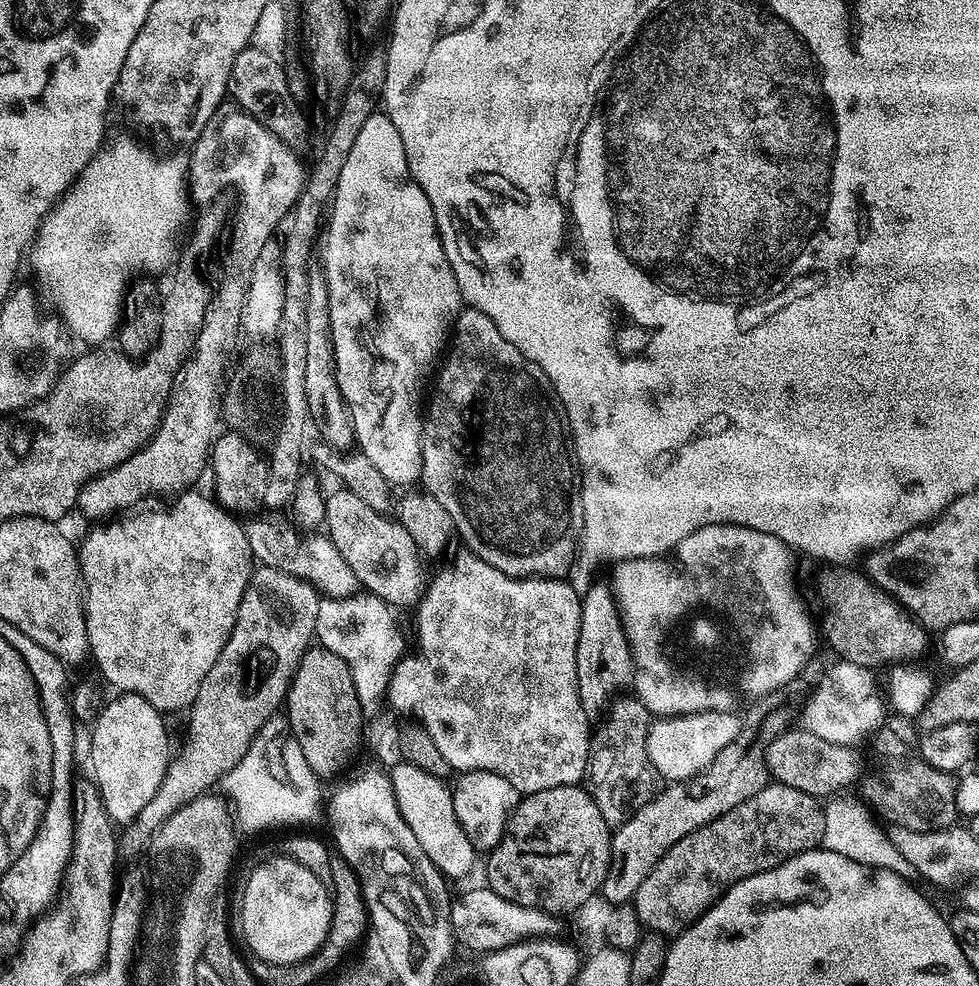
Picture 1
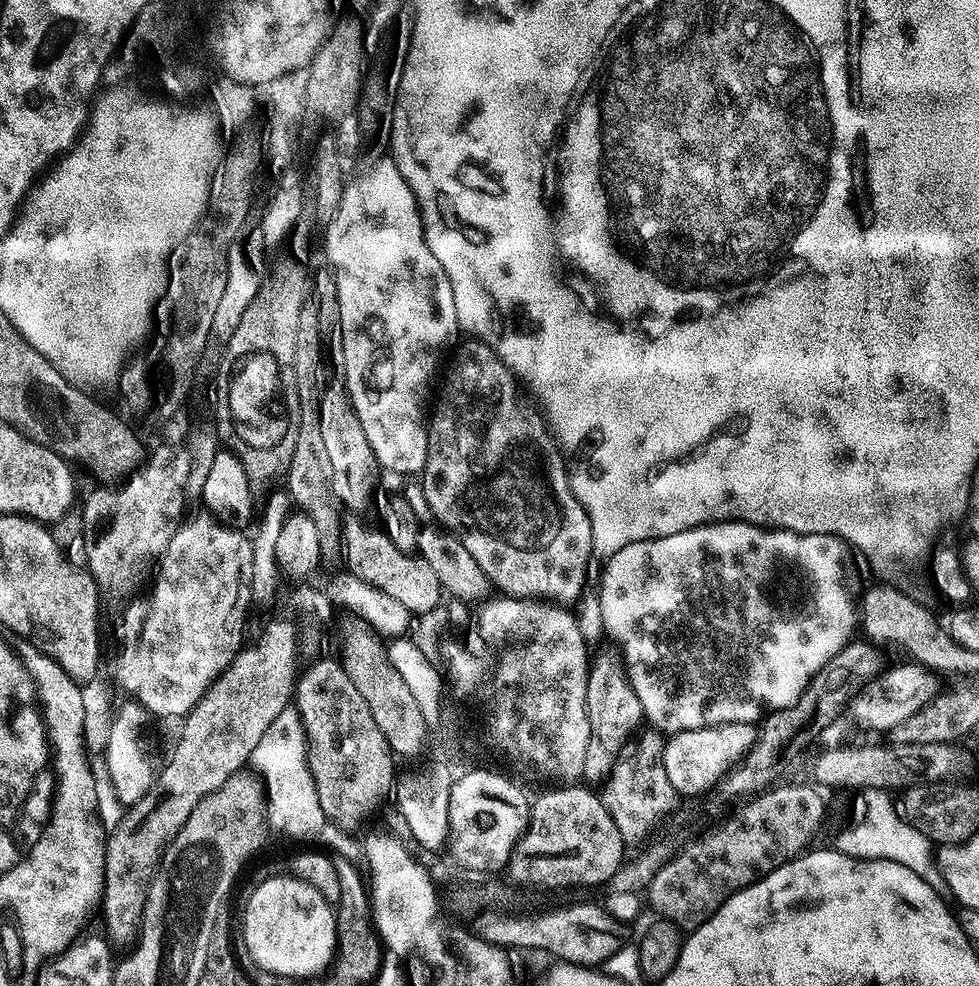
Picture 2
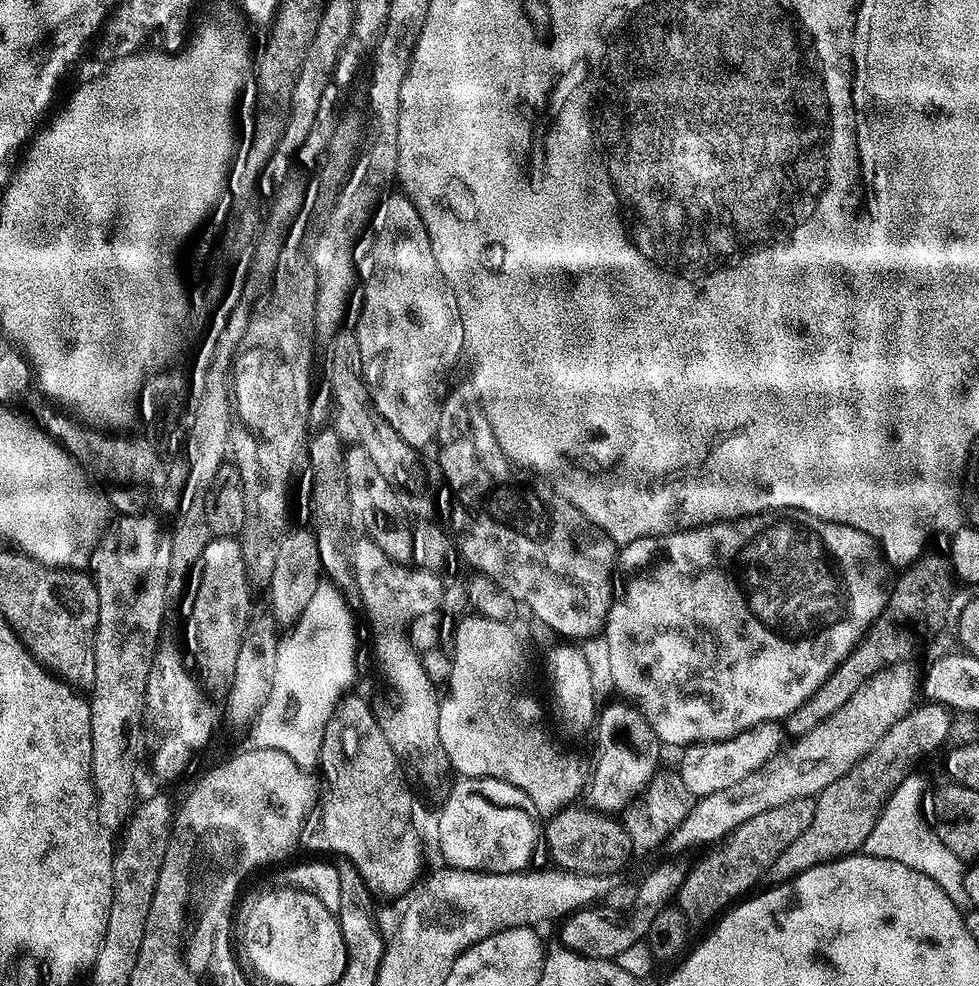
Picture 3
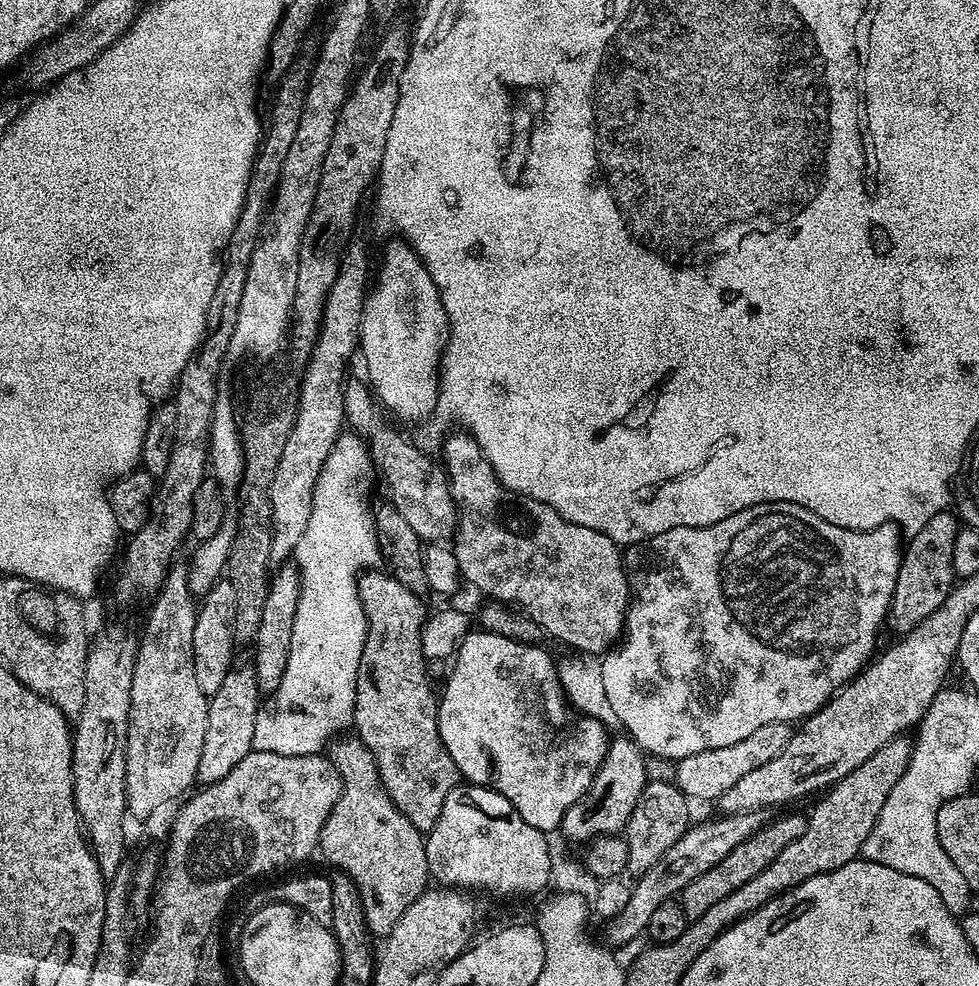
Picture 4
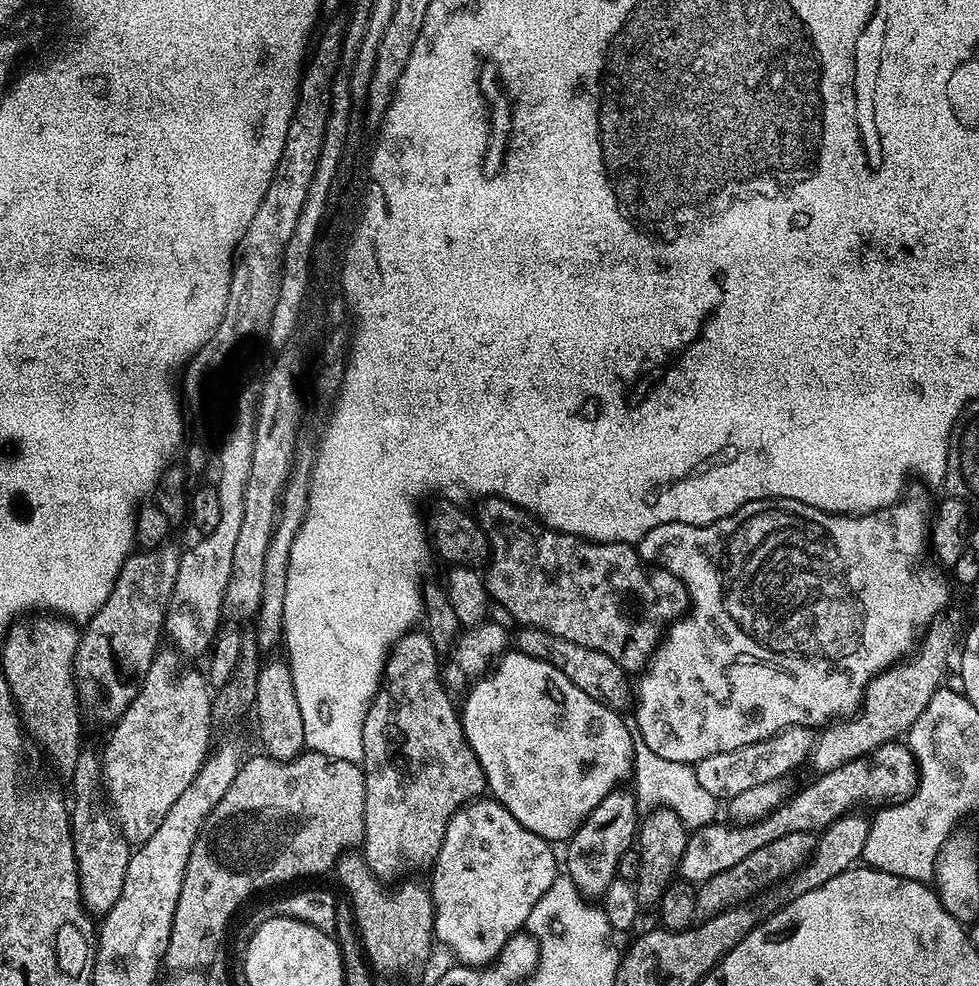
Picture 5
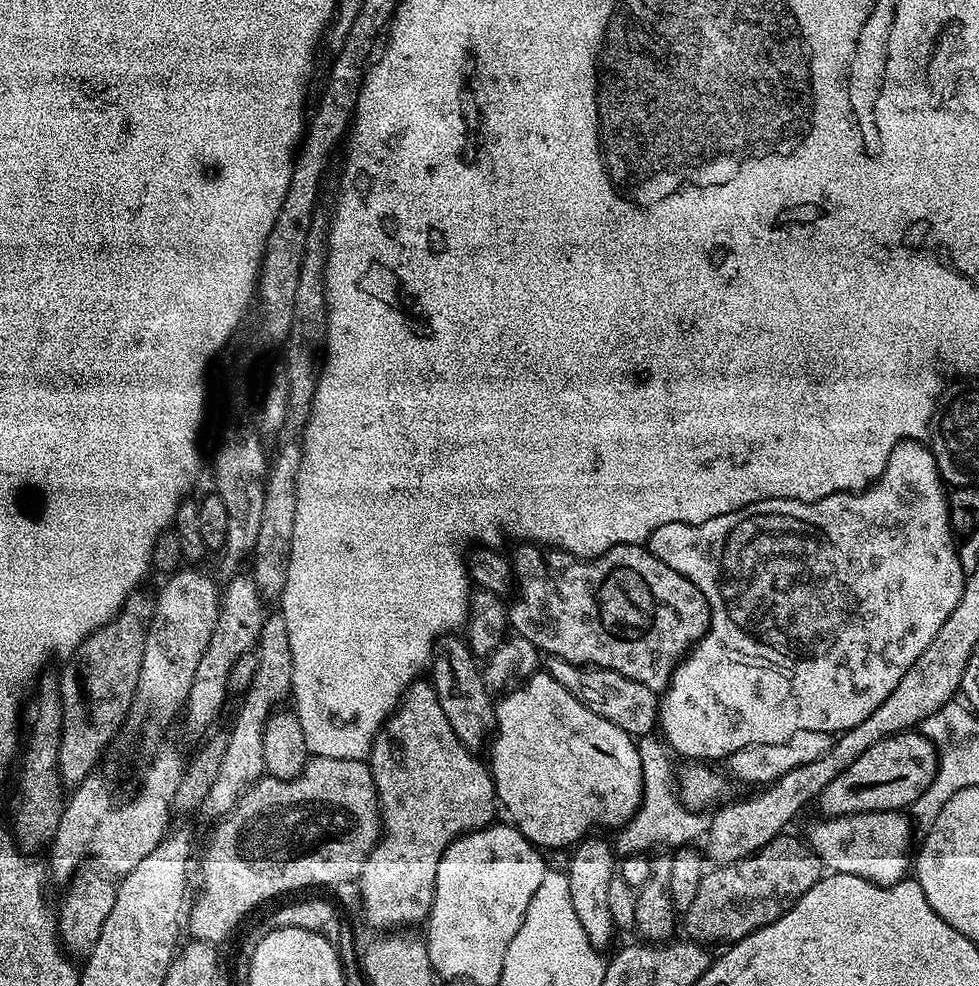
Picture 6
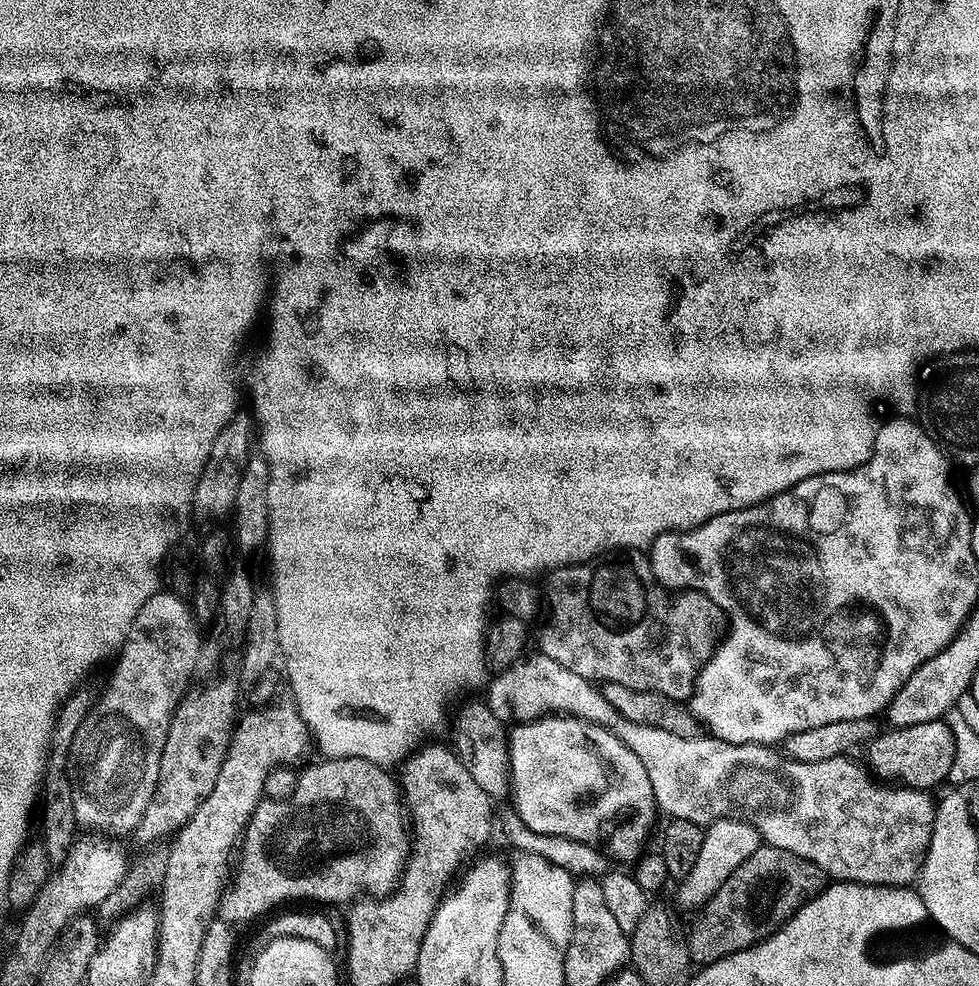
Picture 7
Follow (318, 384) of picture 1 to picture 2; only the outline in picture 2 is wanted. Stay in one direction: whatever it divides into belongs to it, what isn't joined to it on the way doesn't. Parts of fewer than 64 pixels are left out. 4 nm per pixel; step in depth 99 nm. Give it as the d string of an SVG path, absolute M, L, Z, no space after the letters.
M325 383L318 402L319 429L322 430L324 449L331 459L333 467L332 491L335 499L352 514L364 514L374 504L374 496L370 490L376 484L376 479L382 476L382 469L366 442L366 432L358 422L358 414L354 410L348 389L343 383Z

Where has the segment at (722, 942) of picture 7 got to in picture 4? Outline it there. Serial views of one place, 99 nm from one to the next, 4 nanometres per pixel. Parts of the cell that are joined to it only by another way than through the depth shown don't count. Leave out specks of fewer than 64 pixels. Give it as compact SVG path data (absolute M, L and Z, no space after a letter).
M804 814L784 816L781 820L773 819L766 827L759 828L753 836L746 838L742 846L736 846L726 858L722 858L722 862L718 862L714 870L706 870L706 874L694 878L694 882L685 886L678 897L678 902L684 907L684 913L687 914L689 921L702 918L702 914L706 914L710 906L715 906L716 903L722 902L722 898L734 894L738 886L746 886L750 878L758 878L758 874L762 874L762 870L766 870L770 862L774 862L778 854L782 854L782 850L790 846L790 842L794 842L794 838L802 838L802 834L806 834L807 825L808 818Z

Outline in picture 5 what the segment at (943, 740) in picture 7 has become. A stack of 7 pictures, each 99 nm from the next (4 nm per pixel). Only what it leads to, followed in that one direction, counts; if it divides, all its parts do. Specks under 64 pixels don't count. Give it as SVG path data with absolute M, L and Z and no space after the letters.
M893 742L878 746L862 758L854 758L838 770L819 773L813 784L791 793L777 808L770 810L762 818L747 822L713 822L702 825L689 835L686 848L682 850L678 876L681 881L699 886L705 880L738 866L742 858L747 858L754 850L782 838L782 834L811 832L819 834L838 817L849 813L852 804L876 804L885 806L906 800L914 795L919 782L919 769L914 754L907 743Z

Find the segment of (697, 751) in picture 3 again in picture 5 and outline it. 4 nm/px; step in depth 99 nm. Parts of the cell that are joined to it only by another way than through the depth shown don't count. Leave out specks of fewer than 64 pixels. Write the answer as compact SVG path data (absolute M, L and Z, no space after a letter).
M790 726L762 742L750 742L746 746L738 746L738 750L710 754L710 758L702 758L694 765L698 783L718 801L730 801L742 794L742 790L750 790L750 786L787 777L787 772L809 759L816 737L817 733L811 728Z

